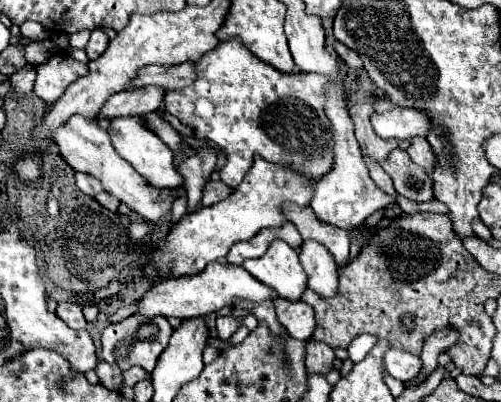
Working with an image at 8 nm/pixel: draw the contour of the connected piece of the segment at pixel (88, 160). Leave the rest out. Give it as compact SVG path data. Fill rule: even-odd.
M75 114L65 124L61 124L59 130L53 132L53 140L59 146L61 158L75 172L85 172L85 174L91 174L97 180L101 180L103 190L109 192L111 196L115 196L119 202L127 204L133 212L141 214L149 222L159 222L161 218L165 218L169 214L169 210L173 206L173 196L161 196L163 190L153 188L133 166L129 166L127 160L123 160L115 152L109 132L105 128L101 128L97 124L97 120L89 120L89 118Z

